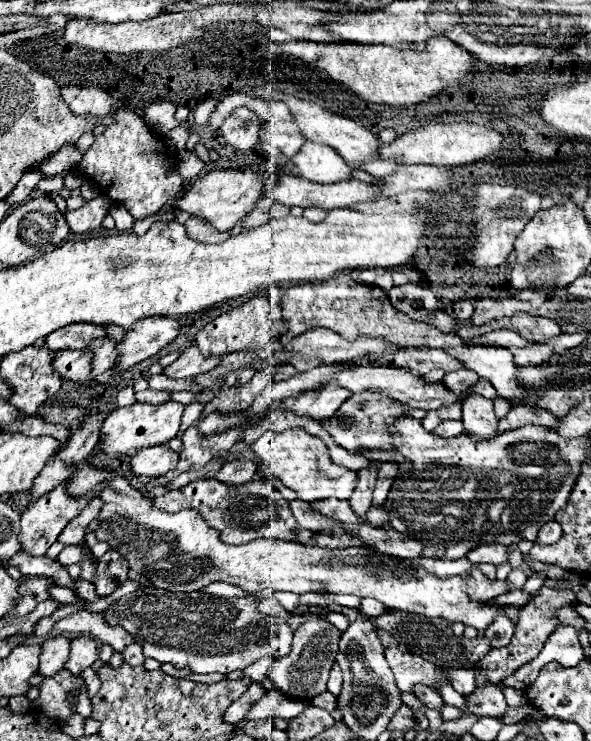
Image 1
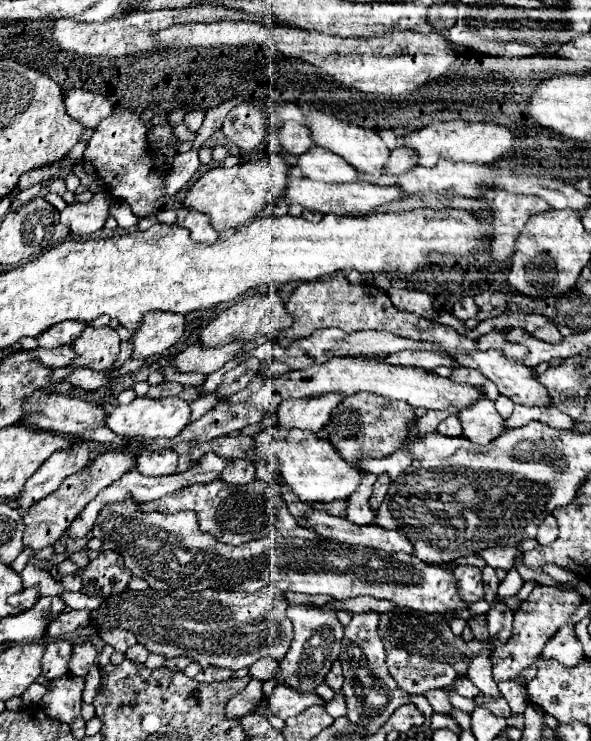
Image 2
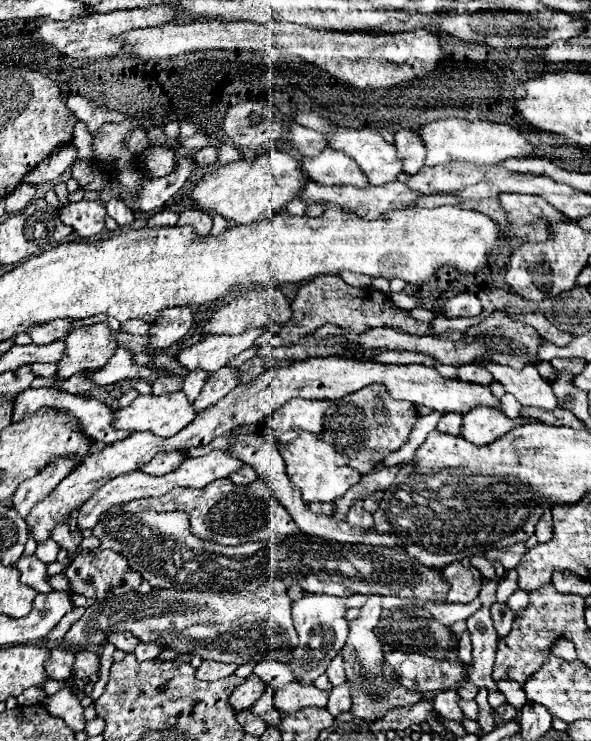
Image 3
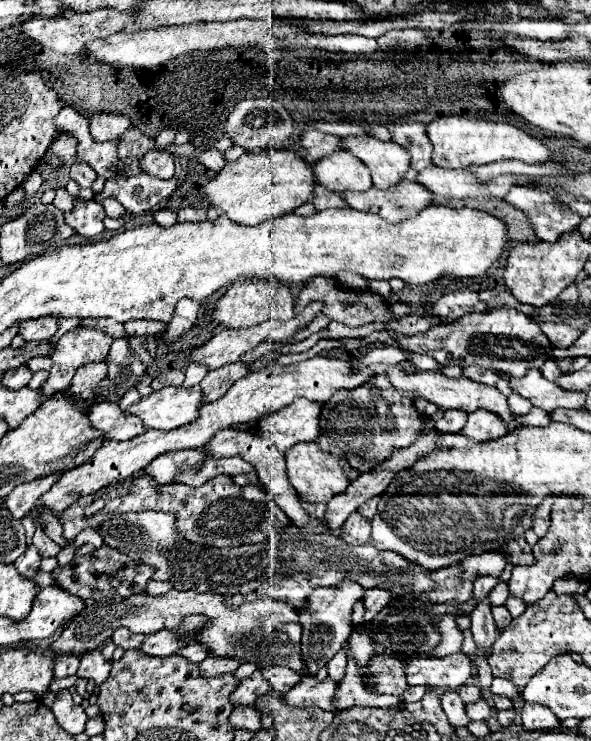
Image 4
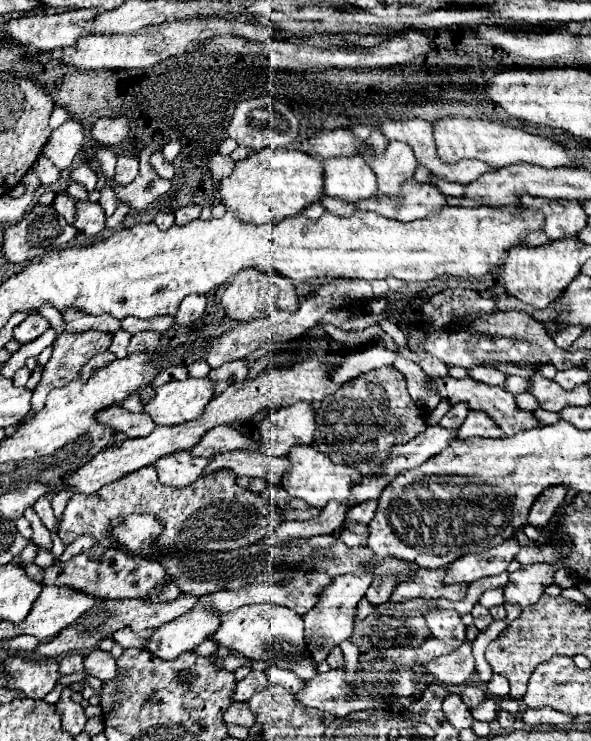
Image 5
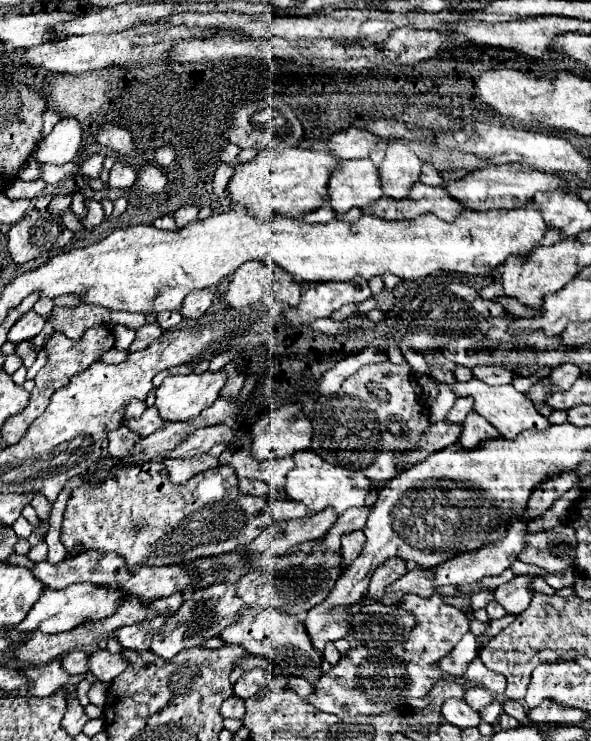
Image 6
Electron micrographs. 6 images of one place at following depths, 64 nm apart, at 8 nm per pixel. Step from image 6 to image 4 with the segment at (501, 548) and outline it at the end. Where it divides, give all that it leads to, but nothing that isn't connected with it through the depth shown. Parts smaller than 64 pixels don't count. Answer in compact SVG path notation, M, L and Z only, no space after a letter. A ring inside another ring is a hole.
M486 552L480 556L468 556L462 562L464 574L462 578L472 578L472 576L500 576L506 566L506 558L500 552Z

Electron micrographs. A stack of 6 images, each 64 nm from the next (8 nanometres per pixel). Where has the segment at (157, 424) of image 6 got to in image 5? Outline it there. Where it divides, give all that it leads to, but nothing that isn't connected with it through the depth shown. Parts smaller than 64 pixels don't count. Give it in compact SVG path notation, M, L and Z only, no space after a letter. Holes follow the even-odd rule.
M108 406L96 414L96 420L114 428L114 432L122 432L126 438L148 436L154 430L154 422L148 414L132 414L122 410L120 406Z

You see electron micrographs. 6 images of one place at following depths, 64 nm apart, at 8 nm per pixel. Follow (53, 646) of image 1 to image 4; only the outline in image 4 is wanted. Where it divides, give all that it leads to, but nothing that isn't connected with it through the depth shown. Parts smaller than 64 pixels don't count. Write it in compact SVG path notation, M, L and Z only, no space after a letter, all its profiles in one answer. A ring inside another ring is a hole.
M60 654L54 658L54 676L56 678L66 678L76 674L80 664L80 658L76 654Z

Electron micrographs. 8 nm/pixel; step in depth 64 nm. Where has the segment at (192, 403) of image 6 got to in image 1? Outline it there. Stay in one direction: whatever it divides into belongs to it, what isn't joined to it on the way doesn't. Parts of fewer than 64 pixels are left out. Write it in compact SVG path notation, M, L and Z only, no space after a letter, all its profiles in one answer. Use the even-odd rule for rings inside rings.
M172 400L166 404L160 404L160 406L134 404L128 408L116 408L114 412L110 412L110 416L106 418L106 422L102 426L100 450L112 460L122 460L136 450L166 444L168 440L172 440L178 434L182 412L184 412L184 406L178 402L172 402Z

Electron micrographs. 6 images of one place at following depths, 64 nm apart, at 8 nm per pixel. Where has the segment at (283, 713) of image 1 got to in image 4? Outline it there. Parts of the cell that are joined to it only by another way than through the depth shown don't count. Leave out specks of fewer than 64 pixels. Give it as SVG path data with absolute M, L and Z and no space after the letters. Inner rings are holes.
M302 676L302 680L284 694L284 702L288 706L298 706L298 708L310 708L318 706L322 710L332 710L332 698L336 692L336 682L326 678L320 682L316 676Z

